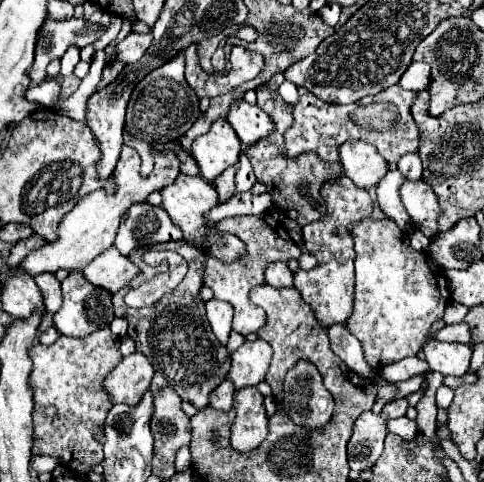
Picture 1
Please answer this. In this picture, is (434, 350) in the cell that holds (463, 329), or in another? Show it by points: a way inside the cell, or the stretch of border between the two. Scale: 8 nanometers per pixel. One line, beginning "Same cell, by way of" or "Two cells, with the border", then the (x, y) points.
Two cells, with the border (432, 337), (440, 341), (456, 342), (463, 343), (464, 345), (470, 345)

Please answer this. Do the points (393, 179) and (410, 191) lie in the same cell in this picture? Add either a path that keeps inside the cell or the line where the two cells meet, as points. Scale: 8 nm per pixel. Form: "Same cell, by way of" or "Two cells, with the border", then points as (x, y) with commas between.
Two cells, with the border (406, 179), (399, 188), (399, 194), (414, 229)

